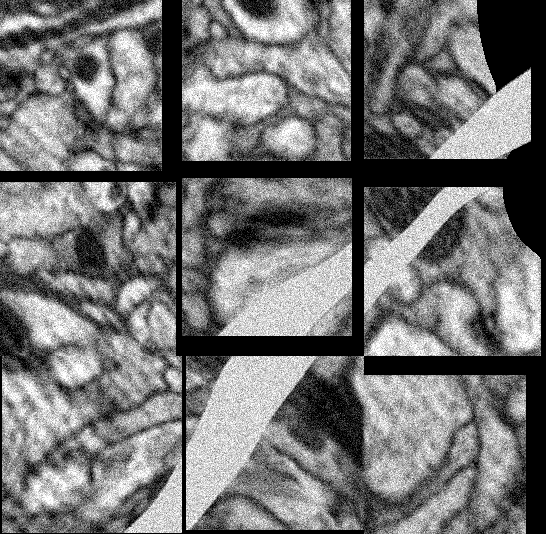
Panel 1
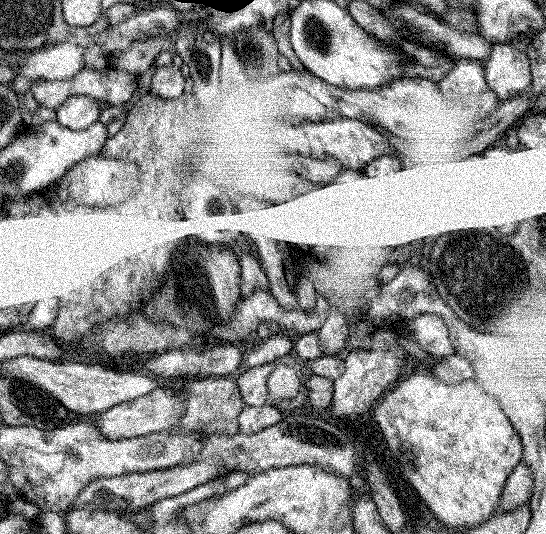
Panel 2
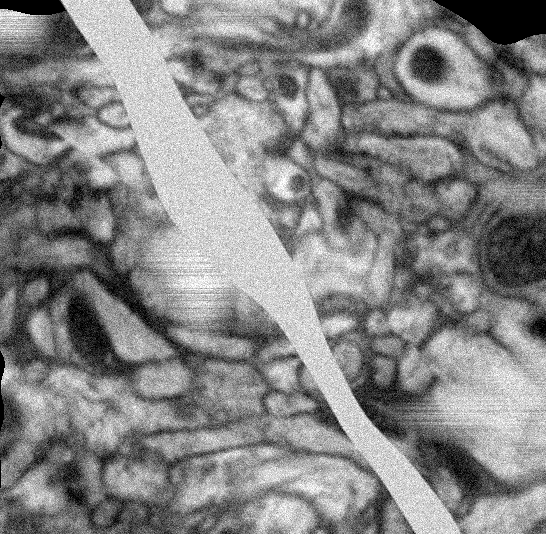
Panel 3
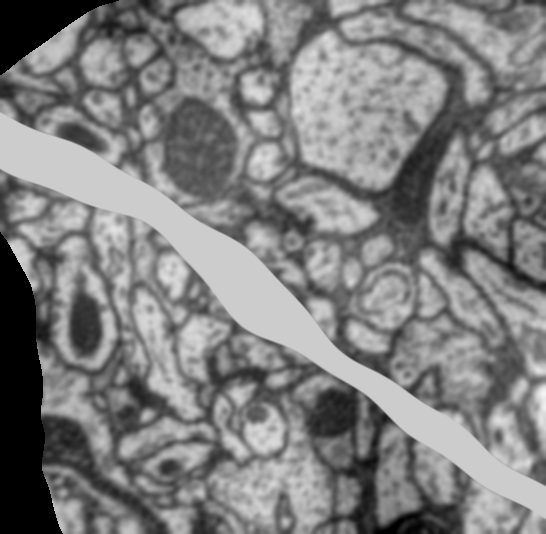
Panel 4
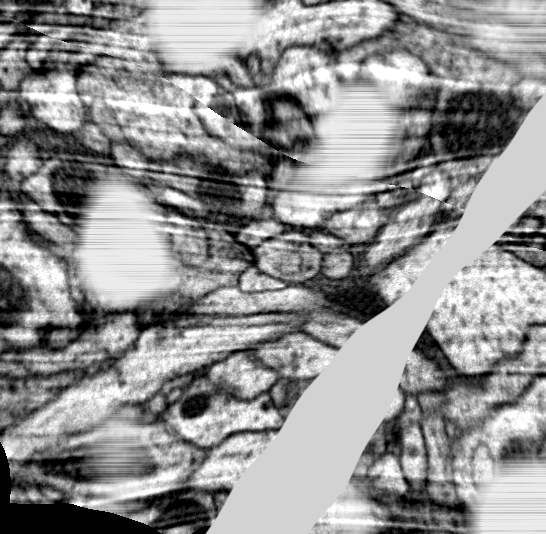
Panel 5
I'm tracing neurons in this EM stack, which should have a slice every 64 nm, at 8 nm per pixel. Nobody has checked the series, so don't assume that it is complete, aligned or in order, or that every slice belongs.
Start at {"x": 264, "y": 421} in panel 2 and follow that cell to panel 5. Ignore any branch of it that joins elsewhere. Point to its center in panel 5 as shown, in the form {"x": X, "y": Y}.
{"x": 254, "y": 282}

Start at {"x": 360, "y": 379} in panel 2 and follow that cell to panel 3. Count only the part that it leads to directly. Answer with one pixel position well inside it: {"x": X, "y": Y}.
{"x": 410, "y": 323}

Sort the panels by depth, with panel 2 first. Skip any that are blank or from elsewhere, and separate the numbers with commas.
2, 3, 1, 4, 5

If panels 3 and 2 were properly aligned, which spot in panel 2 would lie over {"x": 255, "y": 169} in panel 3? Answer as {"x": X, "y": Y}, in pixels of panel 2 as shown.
{"x": 164, "y": 197}

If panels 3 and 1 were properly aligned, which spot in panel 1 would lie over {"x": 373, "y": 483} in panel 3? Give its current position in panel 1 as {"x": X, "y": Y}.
{"x": 318, "y": 488}

